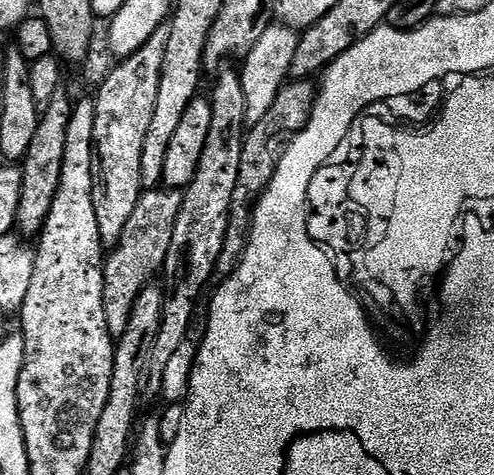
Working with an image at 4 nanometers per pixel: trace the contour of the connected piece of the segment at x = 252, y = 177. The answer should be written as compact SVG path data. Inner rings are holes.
M291 80L279 89L271 110L260 119L260 123L249 126L244 139L244 150L240 151L239 178L236 179L235 194L232 197L228 235L225 236L224 251L220 253L220 259L217 260L217 269L210 276L211 288L218 288L230 278L243 257L243 251L250 238L254 206L258 204L258 200L262 198L262 192L268 187L286 146L290 144L294 134L308 123L316 98L318 98L318 89L313 80Z

